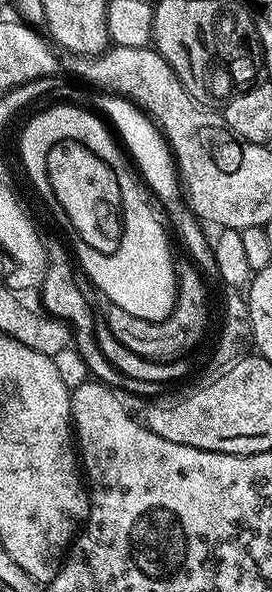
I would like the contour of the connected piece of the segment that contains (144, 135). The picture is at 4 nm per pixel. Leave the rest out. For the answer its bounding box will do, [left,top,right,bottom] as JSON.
[96,93,217,272]

